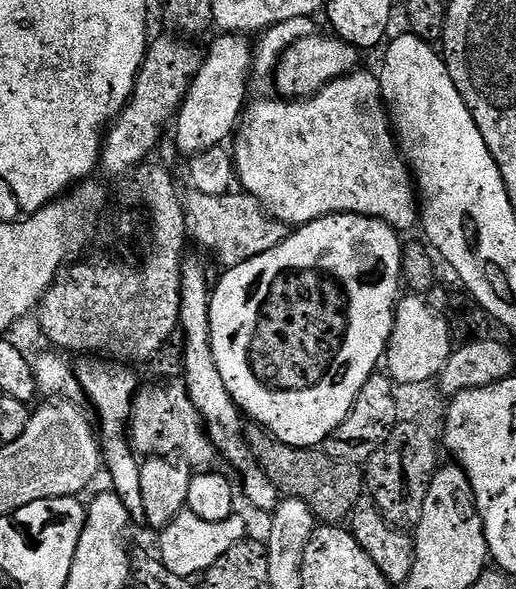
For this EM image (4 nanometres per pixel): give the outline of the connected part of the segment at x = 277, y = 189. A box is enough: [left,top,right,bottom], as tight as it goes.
[235,69,419,233]

